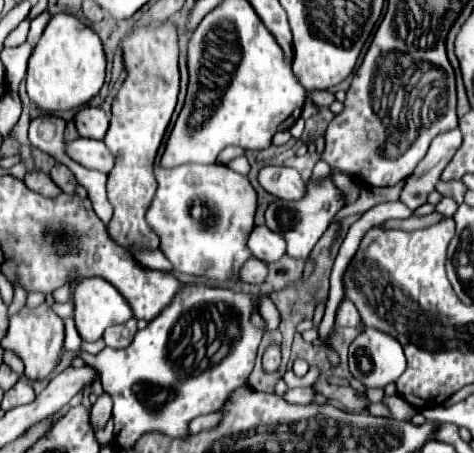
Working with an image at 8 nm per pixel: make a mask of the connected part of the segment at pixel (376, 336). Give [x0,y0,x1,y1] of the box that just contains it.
[350,327,406,387]

